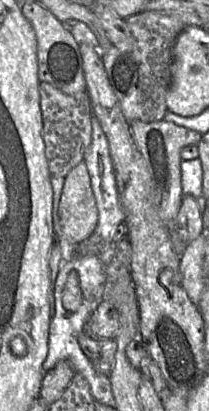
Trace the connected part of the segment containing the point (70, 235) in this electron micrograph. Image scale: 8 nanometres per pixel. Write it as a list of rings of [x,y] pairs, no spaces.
[[[84,160],[65,177],[58,213],[62,233],[72,244],[87,239],[96,230],[98,209]]]

